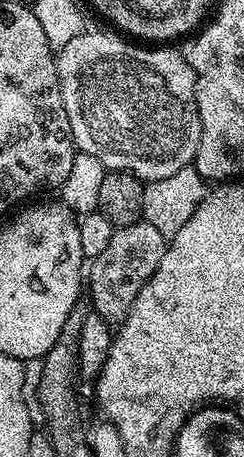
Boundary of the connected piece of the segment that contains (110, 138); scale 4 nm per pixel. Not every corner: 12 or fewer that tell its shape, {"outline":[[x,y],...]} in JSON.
{"outline":[[95,30],[57,54],[76,147],[144,183],[194,163],[191,63]]}

